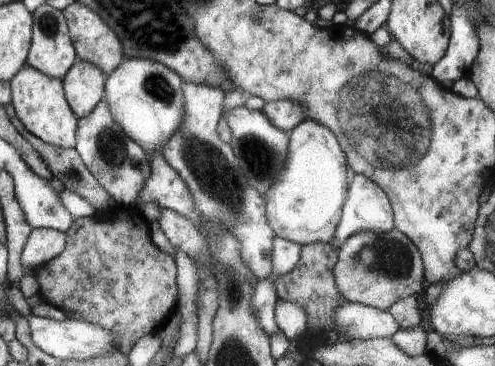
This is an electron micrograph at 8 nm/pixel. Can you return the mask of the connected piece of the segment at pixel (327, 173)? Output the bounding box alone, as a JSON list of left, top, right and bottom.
[266,118,349,245]

